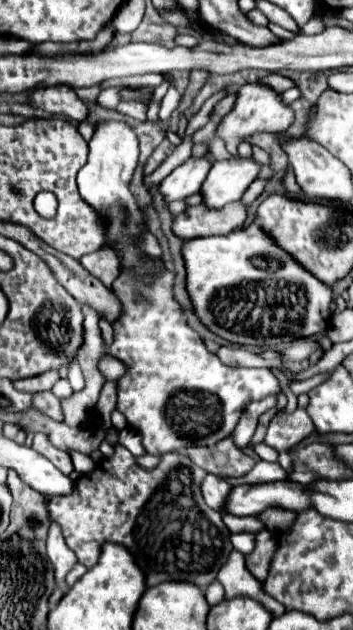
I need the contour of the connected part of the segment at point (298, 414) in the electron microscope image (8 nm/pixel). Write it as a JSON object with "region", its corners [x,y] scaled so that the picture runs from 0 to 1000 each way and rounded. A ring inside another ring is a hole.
{"region":[[[839,648],[827,657],[782,657],[765,667],[759,686],[748,702],[771,711],[788,714],[793,724],[810,721],[810,714],[850,702],[861,692],[890,686],[890,673],[867,651]]]}

